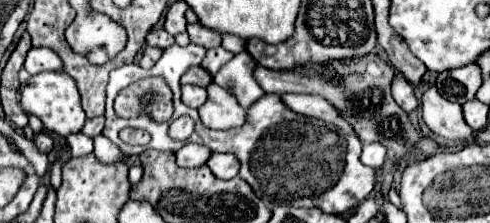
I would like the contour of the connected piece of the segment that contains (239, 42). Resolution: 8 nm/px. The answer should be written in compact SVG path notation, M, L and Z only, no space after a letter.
M223 35L223 43L221 45L231 53L241 53L245 49L245 41L243 39L235 39L235 35Z

